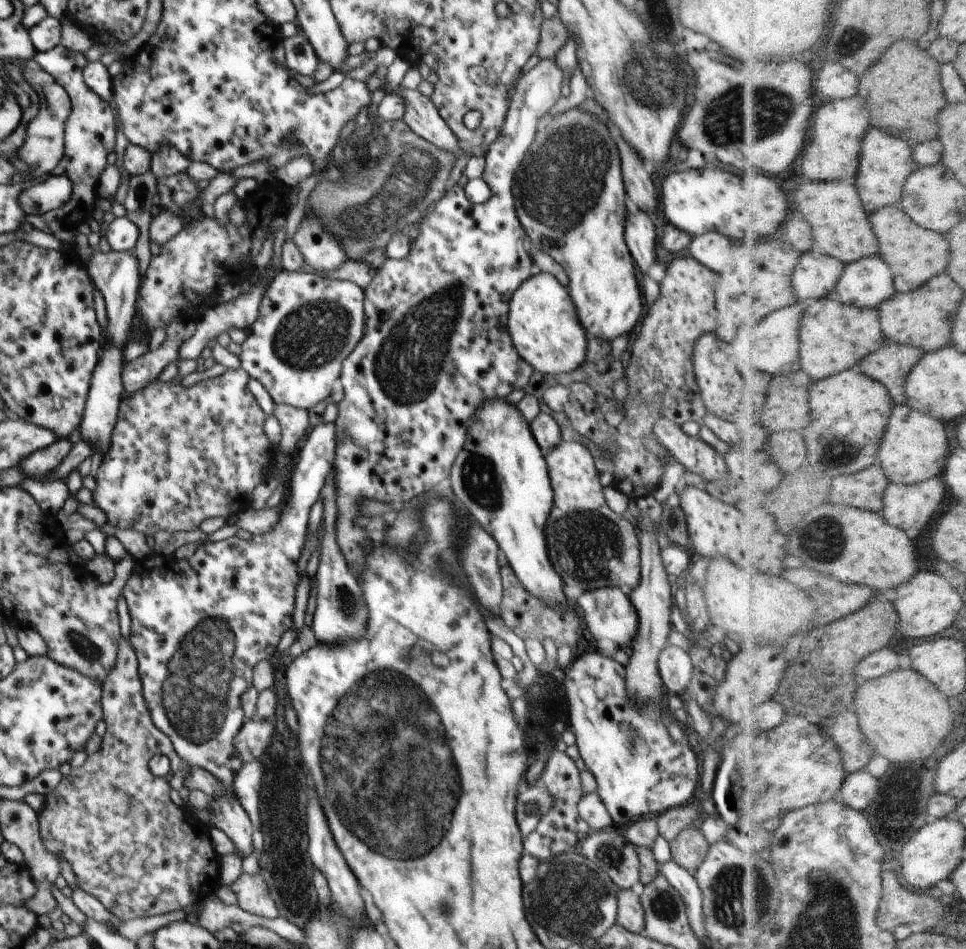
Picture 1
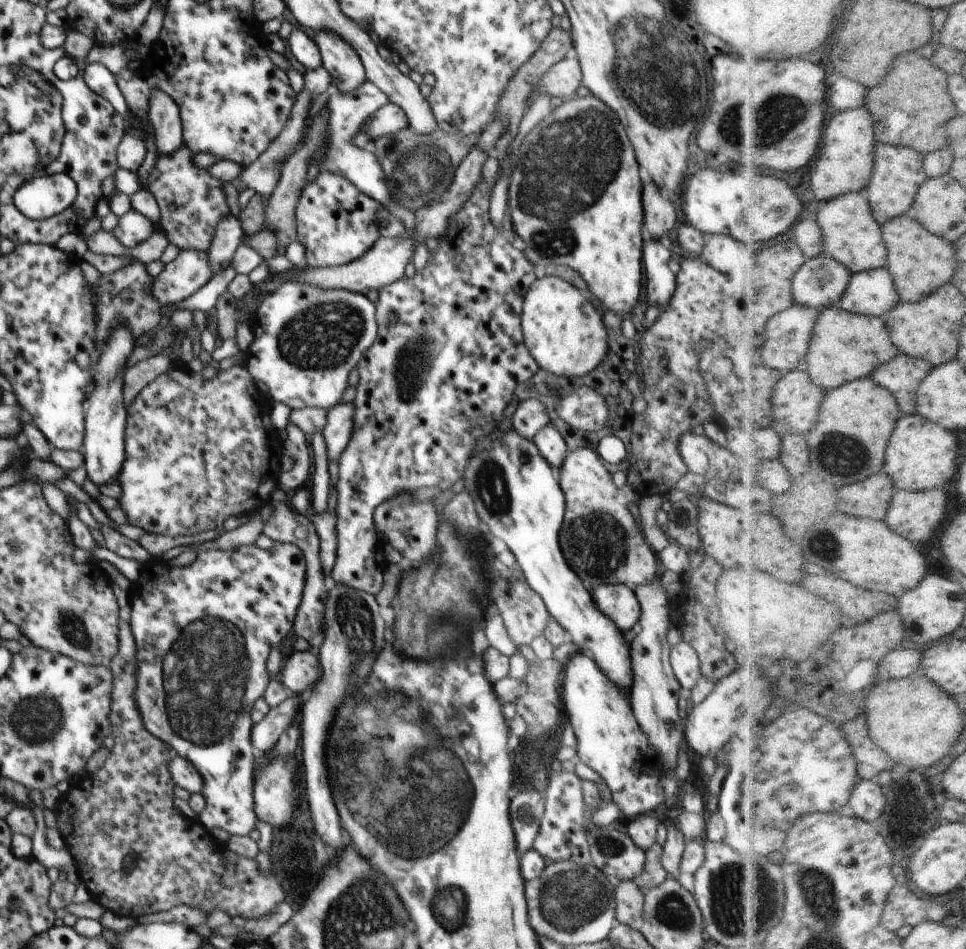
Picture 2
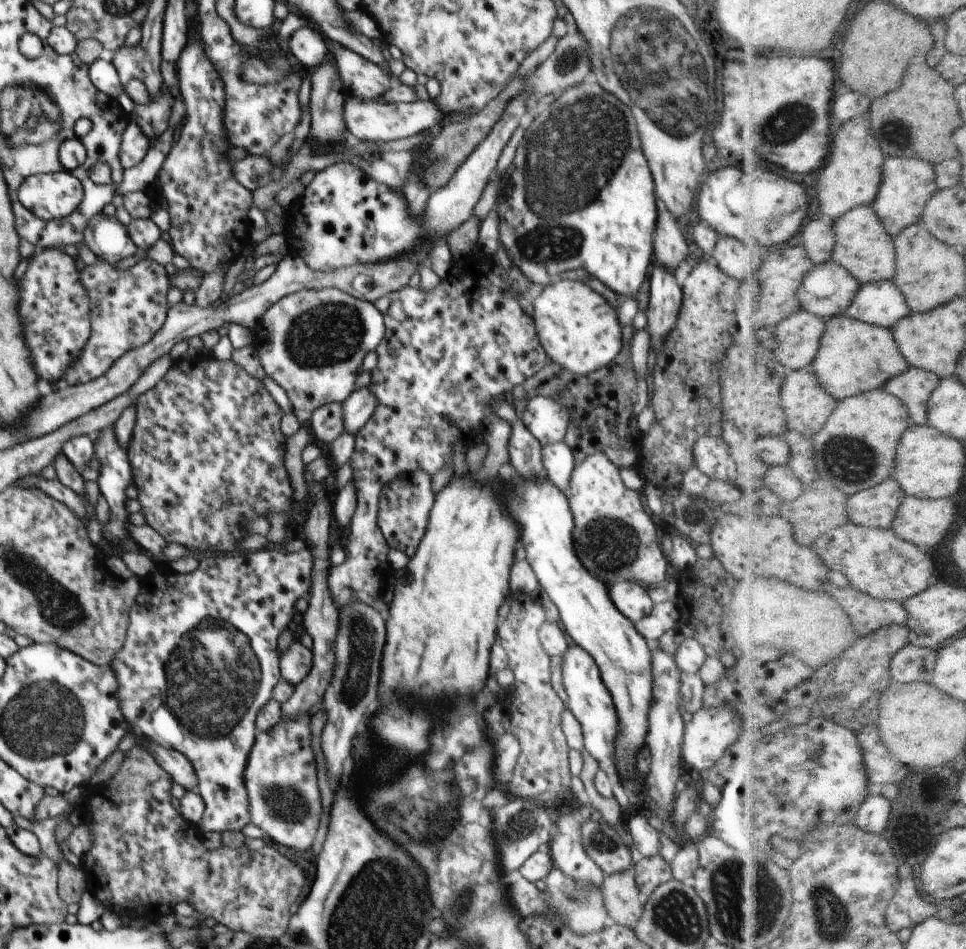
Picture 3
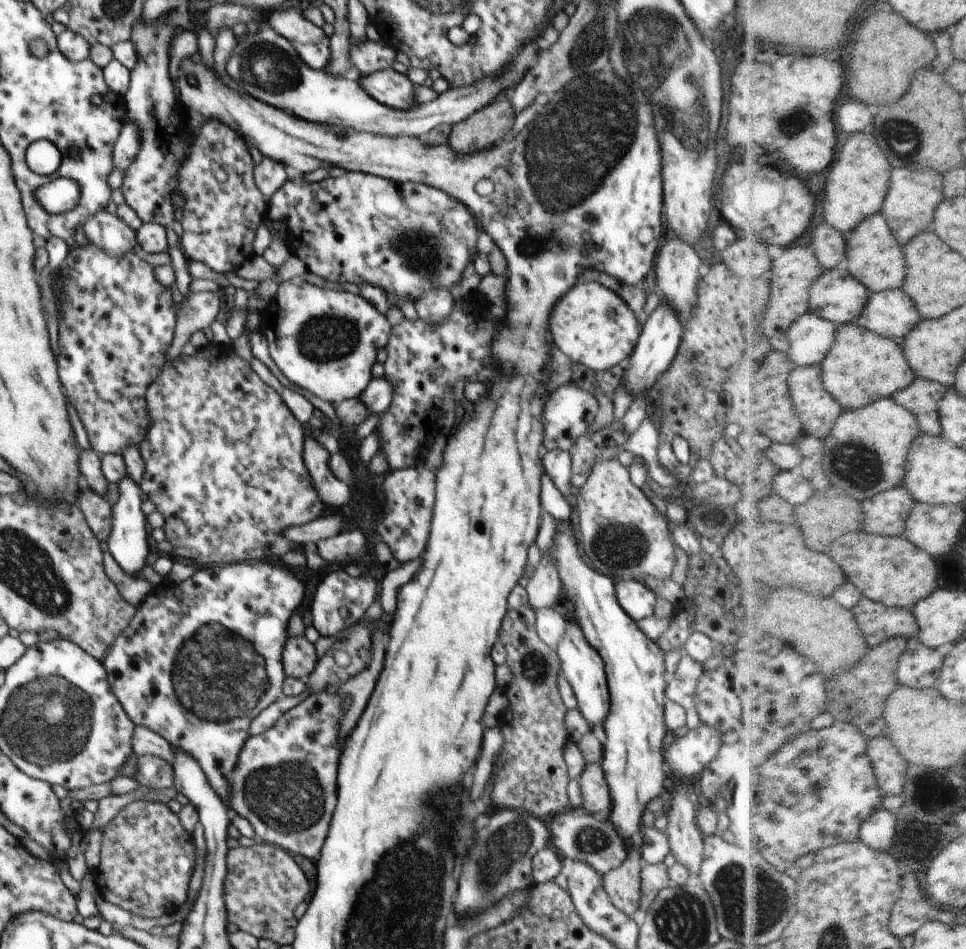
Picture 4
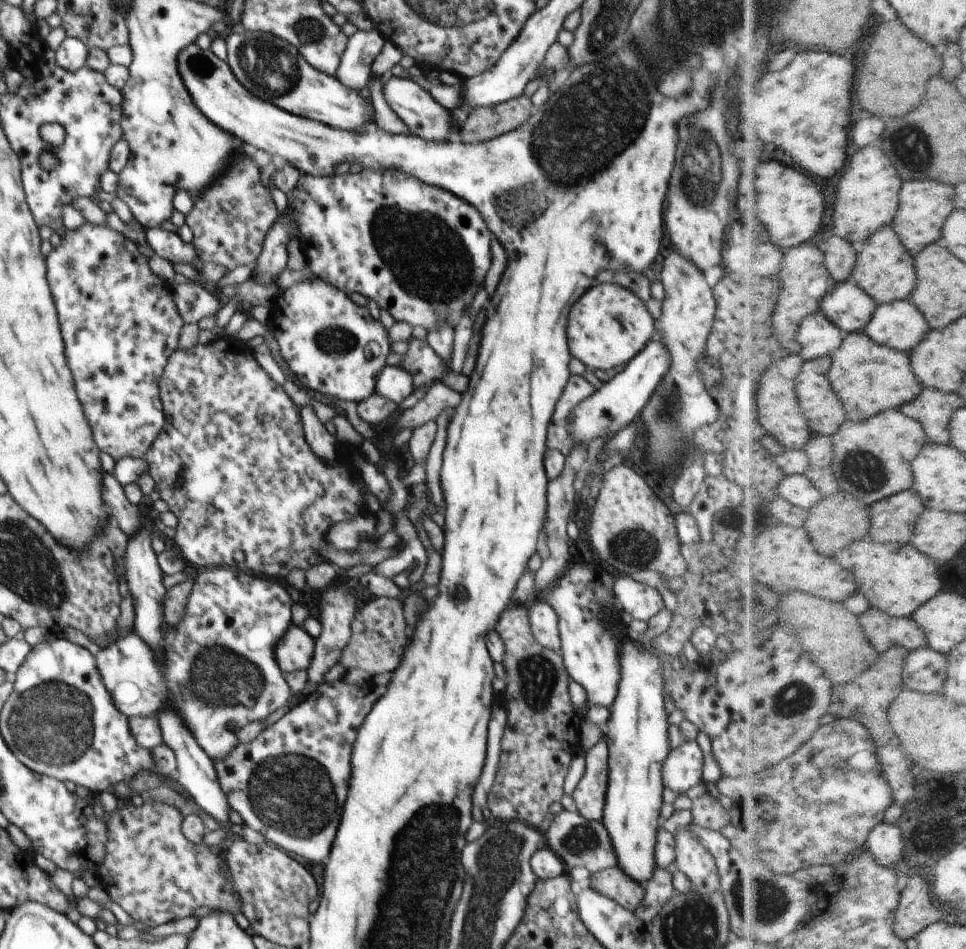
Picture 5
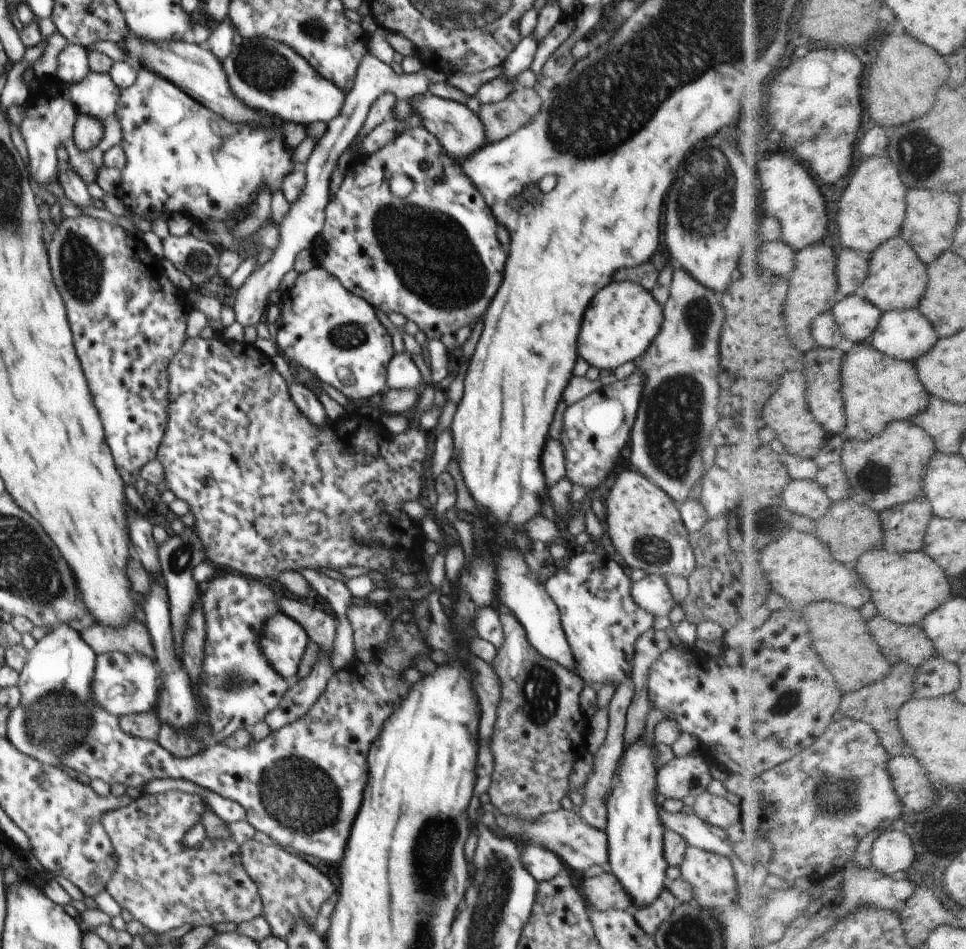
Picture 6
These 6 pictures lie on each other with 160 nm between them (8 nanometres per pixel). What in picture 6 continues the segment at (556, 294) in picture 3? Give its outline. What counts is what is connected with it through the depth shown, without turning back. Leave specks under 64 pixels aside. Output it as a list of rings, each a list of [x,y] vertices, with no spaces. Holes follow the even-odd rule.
[[[612,282],[590,302],[578,336],[578,352],[590,367],[615,370],[641,358],[660,331],[663,309],[638,282]]]

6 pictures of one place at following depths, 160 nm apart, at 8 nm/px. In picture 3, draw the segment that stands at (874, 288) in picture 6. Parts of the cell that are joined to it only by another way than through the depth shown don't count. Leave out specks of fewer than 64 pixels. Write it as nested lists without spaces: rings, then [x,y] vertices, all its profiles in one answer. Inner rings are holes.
[[[864,205],[851,210],[835,226],[838,235],[837,249],[833,260],[848,267],[864,284],[894,280],[899,273],[899,254],[895,238],[890,234],[874,206]]]

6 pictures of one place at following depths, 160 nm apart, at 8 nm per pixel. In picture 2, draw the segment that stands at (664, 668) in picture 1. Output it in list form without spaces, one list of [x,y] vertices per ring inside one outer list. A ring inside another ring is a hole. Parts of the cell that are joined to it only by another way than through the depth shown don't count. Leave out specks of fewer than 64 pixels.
[[[681,641],[671,647],[669,659],[683,692],[688,694],[701,677],[701,664],[697,650],[687,641]]]

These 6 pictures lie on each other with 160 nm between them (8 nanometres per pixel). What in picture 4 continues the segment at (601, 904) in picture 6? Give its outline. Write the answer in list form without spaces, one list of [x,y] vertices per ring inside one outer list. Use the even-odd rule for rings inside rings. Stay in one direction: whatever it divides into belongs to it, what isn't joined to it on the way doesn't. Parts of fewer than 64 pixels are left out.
[[[628,843],[626,860],[614,870],[601,875],[603,887],[615,907],[629,918],[639,909],[641,897],[641,852]]]

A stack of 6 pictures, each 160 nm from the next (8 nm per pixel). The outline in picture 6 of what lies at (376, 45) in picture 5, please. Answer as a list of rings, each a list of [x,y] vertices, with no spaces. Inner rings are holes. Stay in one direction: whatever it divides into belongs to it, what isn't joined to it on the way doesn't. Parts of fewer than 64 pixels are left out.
[[[370,50],[362,56],[362,60],[360,60],[360,64],[358,64],[358,68],[356,68],[356,74],[354,74],[354,86],[350,88],[350,92],[345,95],[345,100],[342,106],[342,110],[340,110],[339,116],[336,116],[332,121],[328,123],[328,131],[320,140],[317,142],[314,152],[310,154],[310,158],[308,158],[308,162],[306,162],[306,166],[303,166],[304,174],[306,176],[306,186],[304,186],[304,190],[302,190],[302,194],[300,194],[300,198],[296,200],[296,202],[292,202],[290,204],[289,212],[283,217],[279,226],[279,244],[278,246],[272,250],[273,255],[270,256],[270,260],[265,264],[258,266],[248,279],[236,290],[236,294],[234,294],[234,314],[236,315],[236,322],[242,325],[242,327],[252,326],[257,327],[257,325],[265,320],[267,308],[270,306],[269,297],[274,290],[278,290],[280,282],[284,278],[284,275],[289,271],[294,269],[294,263],[296,262],[296,256],[304,249],[308,249],[311,247],[311,243],[317,239],[318,234],[322,232],[322,226],[324,226],[324,220],[326,220],[326,214],[324,214],[324,210],[326,210],[326,204],[328,204],[328,200],[330,200],[330,178],[332,178],[332,172],[337,170],[338,158],[342,156],[345,150],[350,147],[351,143],[355,138],[358,137],[360,130],[362,130],[364,126],[364,122],[368,116],[368,112],[370,112],[370,107],[382,94],[392,93],[396,97],[396,99],[404,100],[414,98],[414,96],[420,96],[420,94],[429,93],[428,88],[432,86],[432,84],[438,83],[447,83],[447,75],[441,69],[437,68],[422,68],[419,72],[412,74],[396,74],[394,70],[388,64],[382,63]]]

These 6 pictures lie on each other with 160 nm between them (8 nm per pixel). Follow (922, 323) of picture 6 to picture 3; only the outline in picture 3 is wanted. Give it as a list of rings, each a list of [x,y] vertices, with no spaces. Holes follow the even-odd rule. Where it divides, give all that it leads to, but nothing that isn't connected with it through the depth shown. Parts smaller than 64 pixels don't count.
[[[895,280],[863,285],[856,300],[844,314],[873,325],[896,328],[913,312],[907,296]]]

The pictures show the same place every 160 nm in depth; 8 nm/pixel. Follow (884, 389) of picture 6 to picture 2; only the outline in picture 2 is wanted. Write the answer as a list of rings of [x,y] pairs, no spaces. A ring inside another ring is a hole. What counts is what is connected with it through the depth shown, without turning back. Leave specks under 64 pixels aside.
[[[838,306],[827,308],[820,315],[805,369],[829,392],[858,379],[872,378],[877,370],[902,354],[899,346],[892,342],[887,323],[887,318],[861,315]]]

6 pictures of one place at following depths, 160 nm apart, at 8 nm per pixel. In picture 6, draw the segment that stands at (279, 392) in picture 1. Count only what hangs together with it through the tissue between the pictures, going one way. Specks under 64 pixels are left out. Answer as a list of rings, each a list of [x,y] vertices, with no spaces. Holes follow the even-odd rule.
[[[315,266],[304,274],[299,274],[295,286],[280,291],[281,316],[277,321],[278,332],[276,342],[278,352],[290,363],[291,366],[298,364],[308,369],[316,383],[325,383],[336,390],[339,390],[348,401],[357,399],[367,400],[376,396],[383,395],[389,388],[387,387],[387,367],[395,355],[392,347],[392,336],[384,328],[382,322],[378,320],[374,308],[352,292],[348,292],[336,276],[332,276],[324,270]]]

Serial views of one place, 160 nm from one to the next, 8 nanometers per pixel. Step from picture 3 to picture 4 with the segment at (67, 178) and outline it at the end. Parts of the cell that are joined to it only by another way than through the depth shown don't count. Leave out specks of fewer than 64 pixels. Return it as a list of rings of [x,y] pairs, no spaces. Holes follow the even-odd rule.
[[[67,178],[54,179],[35,192],[37,201],[53,215],[72,210],[77,205],[80,195],[77,182]]]

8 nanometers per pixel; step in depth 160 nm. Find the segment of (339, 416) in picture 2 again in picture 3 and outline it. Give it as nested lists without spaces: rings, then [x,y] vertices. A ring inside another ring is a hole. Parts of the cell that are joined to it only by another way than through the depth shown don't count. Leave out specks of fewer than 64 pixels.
[[[368,387],[357,388],[342,402],[342,418],[344,418],[344,432],[355,435],[360,431],[370,416],[374,414],[378,402],[376,396]]]

